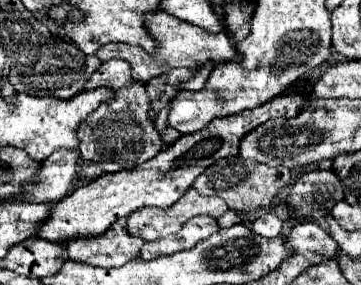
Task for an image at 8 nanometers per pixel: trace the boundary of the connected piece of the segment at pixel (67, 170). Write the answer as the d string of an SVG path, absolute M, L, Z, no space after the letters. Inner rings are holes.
M66 149L52 153L44 161L42 181L34 181L34 185L30 185L30 193L26 193L26 197L18 197L18 201L48 203L64 197L70 191L70 183L76 175L78 157L78 149L72 149L70 153L66 153Z

